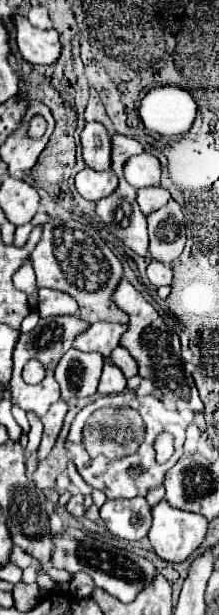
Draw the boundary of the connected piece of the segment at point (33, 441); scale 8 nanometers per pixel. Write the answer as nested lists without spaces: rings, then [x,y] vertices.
[[[26,411],[26,419],[28,419],[28,423],[30,423],[30,433],[28,433],[28,439],[30,439],[30,443],[28,443],[28,447],[26,447],[26,457],[34,451],[34,449],[38,449],[38,445],[40,445],[40,439],[42,439],[42,421],[32,413],[32,411]]]

